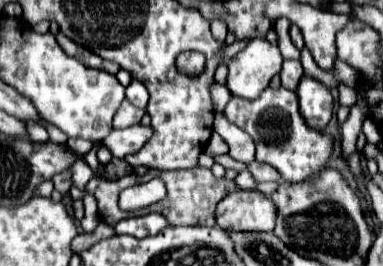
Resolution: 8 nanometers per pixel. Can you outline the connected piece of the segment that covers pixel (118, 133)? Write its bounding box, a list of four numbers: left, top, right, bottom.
[103,125,151,157]

